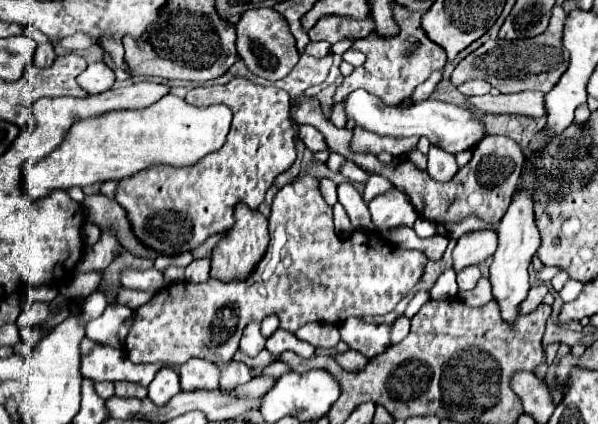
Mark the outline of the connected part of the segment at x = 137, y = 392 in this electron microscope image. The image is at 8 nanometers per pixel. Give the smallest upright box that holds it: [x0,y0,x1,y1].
[115,382,147,398]

